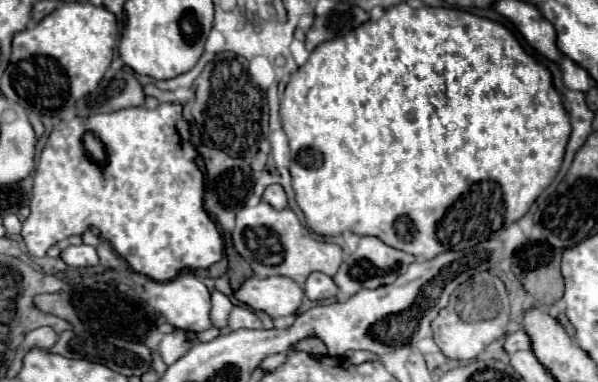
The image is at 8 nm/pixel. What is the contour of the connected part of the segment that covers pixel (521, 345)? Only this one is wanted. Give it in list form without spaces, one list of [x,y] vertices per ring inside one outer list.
[[[518,329],[516,333],[512,333],[512,335],[506,339],[504,349],[506,349],[508,353],[516,353],[516,351],[520,351],[520,349],[532,349],[532,341],[530,341],[530,337],[528,337],[528,333],[526,333],[524,329]]]

